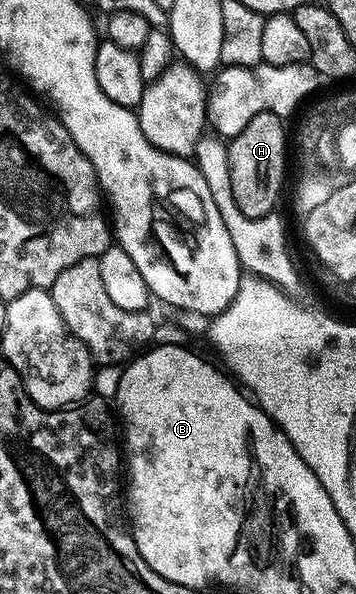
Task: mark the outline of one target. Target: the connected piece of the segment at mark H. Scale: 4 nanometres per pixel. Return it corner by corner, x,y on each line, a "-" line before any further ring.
269,112
255,114
239,135
227,142
227,163
229,164
229,184
233,188
233,200
237,200
237,208
250,218
265,218
279,202
279,193
283,190
283,169
289,162
289,130
283,127
284,119

